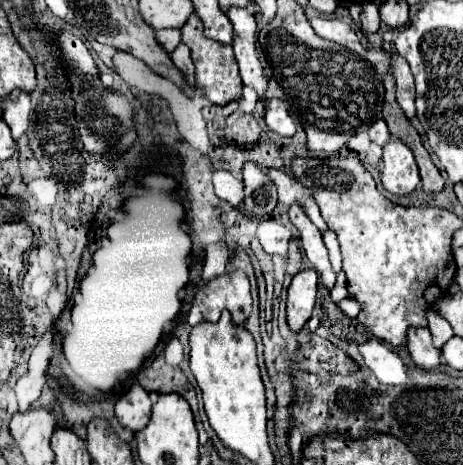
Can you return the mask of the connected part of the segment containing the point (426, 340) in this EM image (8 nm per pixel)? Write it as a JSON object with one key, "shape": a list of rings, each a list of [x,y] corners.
{"shape":[[[412,327],[408,331],[408,343],[406,343],[412,361],[416,367],[432,371],[442,365],[442,355],[440,351],[432,345],[432,335],[428,327]]]}

